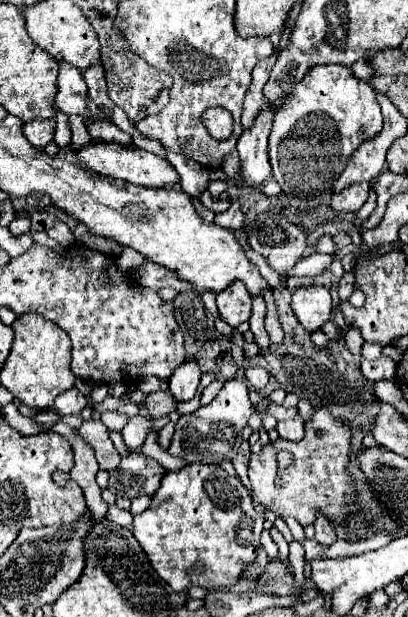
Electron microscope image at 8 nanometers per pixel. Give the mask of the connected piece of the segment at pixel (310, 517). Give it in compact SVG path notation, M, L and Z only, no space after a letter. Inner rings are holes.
M316 409L316 411L312 413L312 417L306 421L306 425L304 425L304 427L306 427L306 437L304 437L302 441L298 441L298 443L290 443L290 441L282 441L282 439L278 439L276 443L264 445L264 447L262 447L262 451L260 451L260 455L252 455L252 457L250 457L250 483L252 483L254 499L258 499L258 503L260 503L262 507L266 507L266 509L274 511L276 515L282 515L282 517L294 517L302 527L304 527L304 525L312 525L312 523L314 523L314 519L318 517L318 513L322 513L322 515L326 515L326 519L328 519L330 523L334 523L334 529L336 529L338 539L344 539L344 541L356 541L356 539L362 539L362 537L364 537L364 533L354 533L354 531L346 525L346 519L348 519L348 517L354 517L354 515L360 515L360 513L362 513L362 509L356 505L356 489L352 487L352 477L346 473L346 463L350 461L350 455L352 455L352 451L350 451L350 439L352 439L352 431L350 431L350 427L348 427L348 425L344 425L344 421L340 421L338 417L334 417L328 409ZM316 431L322 431L322 435L318 437L318 435L316 435ZM278 451L288 451L288 453L292 453L292 465L290 465L288 469L284 469L284 471L282 471L282 475L280 475L280 469L278 469L278 459L276 459Z

